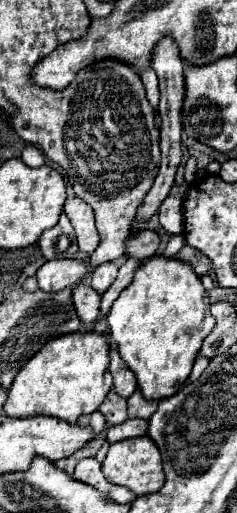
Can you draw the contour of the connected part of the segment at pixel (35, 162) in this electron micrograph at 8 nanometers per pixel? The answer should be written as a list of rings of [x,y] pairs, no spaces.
[[[27,145],[22,152],[22,162],[26,166],[32,166],[32,168],[38,168],[38,166],[44,166],[44,156],[36,147]]]

